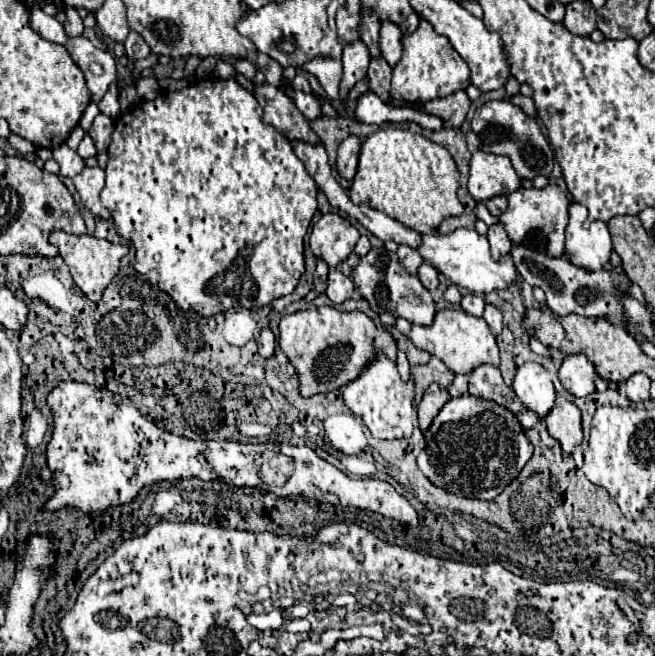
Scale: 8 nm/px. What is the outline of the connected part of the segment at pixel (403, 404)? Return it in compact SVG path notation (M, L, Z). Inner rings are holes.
M376 353L376 357L362 369L362 373L344 385L342 397L344 403L352 409L354 415L362 417L372 437L376 439L402 439L410 437L414 429L414 379L400 379L396 363L390 361L384 353Z

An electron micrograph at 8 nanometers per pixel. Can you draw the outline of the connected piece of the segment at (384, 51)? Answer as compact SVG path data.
M390 21L382 22L379 31L381 55L394 68L402 56L403 34L398 26Z

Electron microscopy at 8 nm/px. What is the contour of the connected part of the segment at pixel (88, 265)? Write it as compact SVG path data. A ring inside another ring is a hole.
M52 231L50 243L58 247L60 257L70 267L70 273L72 273L76 285L92 301L100 301L104 289L110 285L110 281L118 273L120 259L128 253L128 247L124 247L124 245L112 245L106 239L96 239L92 235L72 235L66 231Z

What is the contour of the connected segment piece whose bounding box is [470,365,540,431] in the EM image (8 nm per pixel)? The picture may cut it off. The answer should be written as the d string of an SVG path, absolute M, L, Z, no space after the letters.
M494 365L476 367L470 373L470 393L510 409L518 417L518 421L522 423L524 431L536 427L536 423L540 421L538 415L532 413L528 407L524 407L524 403L516 397L516 393L502 381L500 369Z

